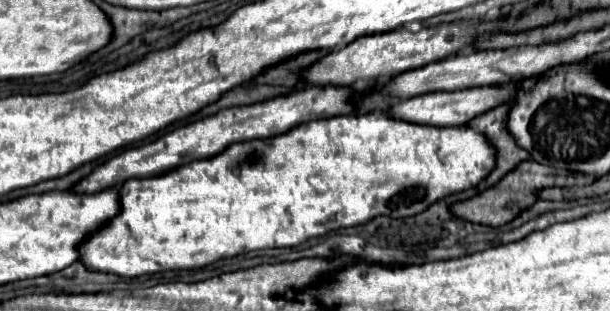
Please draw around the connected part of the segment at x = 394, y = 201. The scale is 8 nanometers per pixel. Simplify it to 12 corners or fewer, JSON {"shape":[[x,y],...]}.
{"shape":[[335,116],[127,180],[89,270],[193,270],[495,168],[471,126]]}

